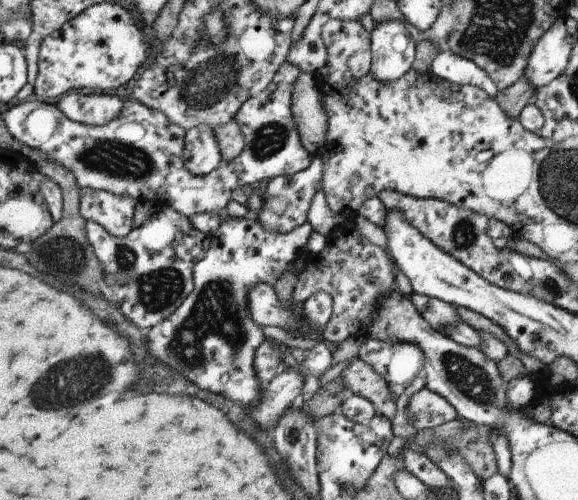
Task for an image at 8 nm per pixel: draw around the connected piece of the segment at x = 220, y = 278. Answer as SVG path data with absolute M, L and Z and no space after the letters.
M253 214L231 218L210 234L206 256L194 267L194 290L170 318L146 336L149 354L183 374L202 390L251 406L264 399L257 375L257 350L264 332L249 311L249 292L258 283L275 285L307 252L315 228L310 221L289 233L266 229Z

